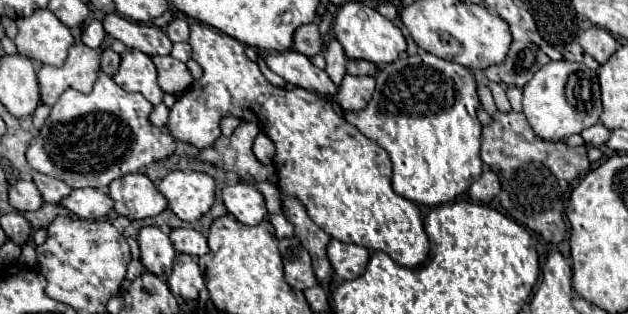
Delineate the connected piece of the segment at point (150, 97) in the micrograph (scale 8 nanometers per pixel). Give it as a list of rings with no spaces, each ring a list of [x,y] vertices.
[[[129,49],[121,55],[121,65],[113,75],[113,81],[127,93],[141,93],[149,103],[159,105],[163,101],[163,91],[157,87],[157,69],[149,55]]]

